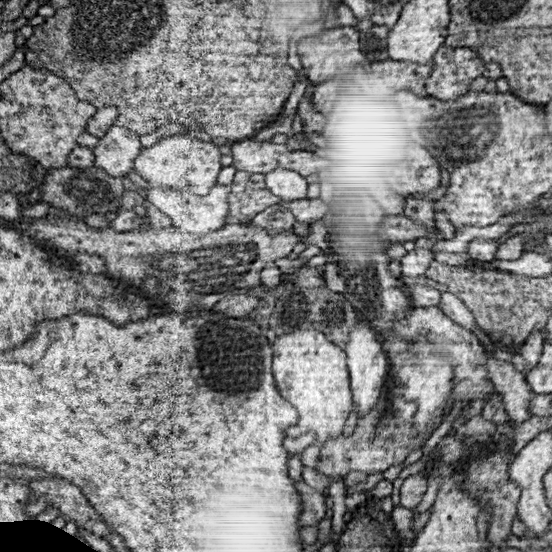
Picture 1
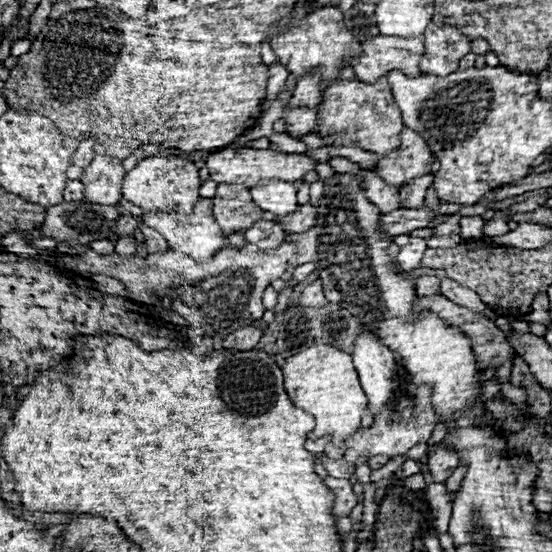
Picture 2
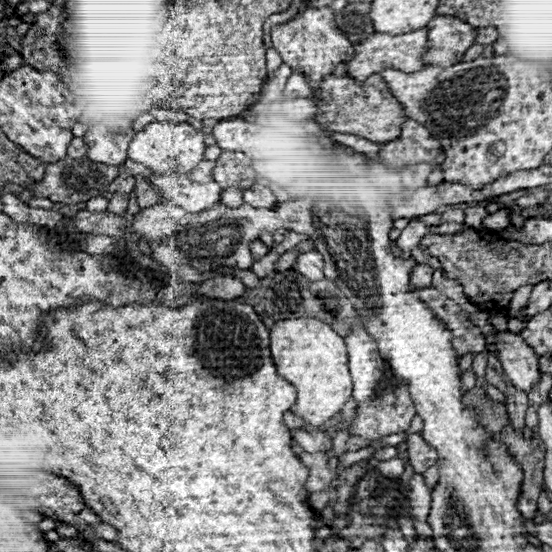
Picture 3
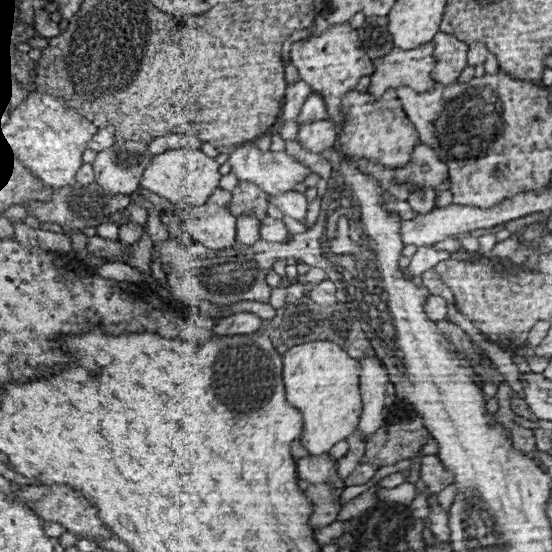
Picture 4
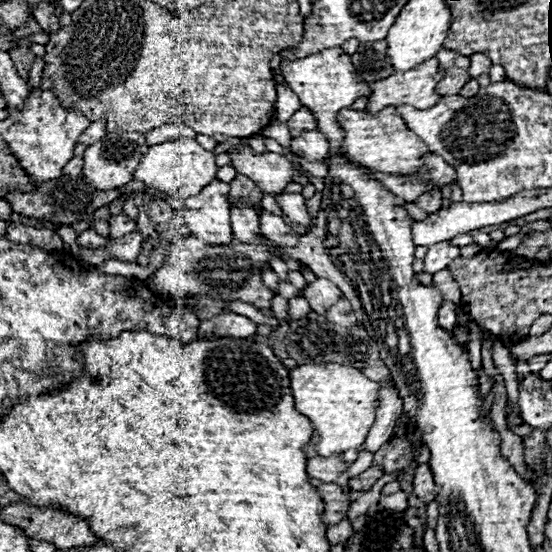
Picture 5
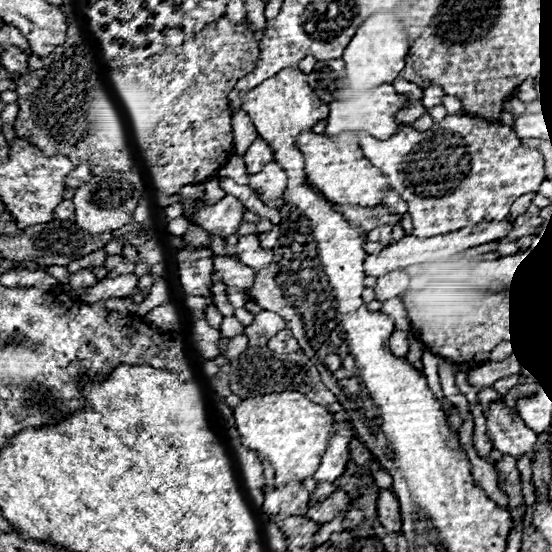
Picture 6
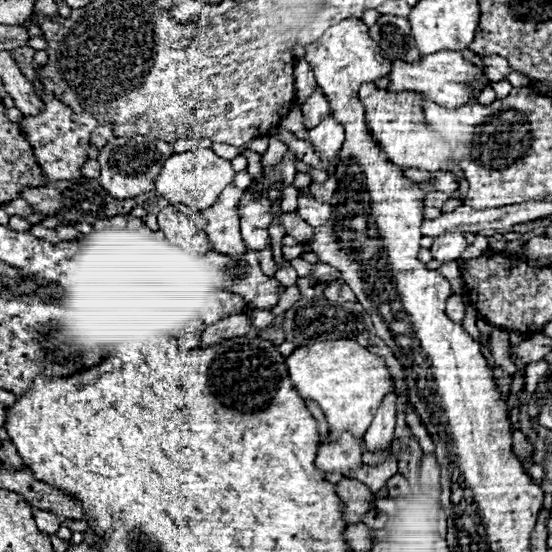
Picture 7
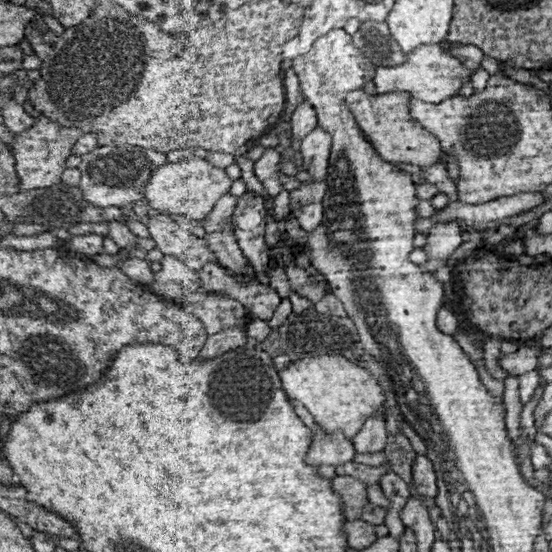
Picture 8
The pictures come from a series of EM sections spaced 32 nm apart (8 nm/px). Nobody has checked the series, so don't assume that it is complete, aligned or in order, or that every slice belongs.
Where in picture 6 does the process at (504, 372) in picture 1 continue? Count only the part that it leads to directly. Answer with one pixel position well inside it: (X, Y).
(507, 433)

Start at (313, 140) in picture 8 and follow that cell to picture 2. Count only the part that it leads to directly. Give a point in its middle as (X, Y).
(298, 121)

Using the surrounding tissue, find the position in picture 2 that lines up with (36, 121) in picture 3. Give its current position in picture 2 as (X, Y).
(26, 167)

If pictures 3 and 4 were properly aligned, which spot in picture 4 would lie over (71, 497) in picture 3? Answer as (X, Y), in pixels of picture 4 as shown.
(93, 511)

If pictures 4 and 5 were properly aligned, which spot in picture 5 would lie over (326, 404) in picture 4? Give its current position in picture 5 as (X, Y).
(339, 418)

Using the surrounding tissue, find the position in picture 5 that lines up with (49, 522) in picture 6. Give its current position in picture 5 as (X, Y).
(51, 492)

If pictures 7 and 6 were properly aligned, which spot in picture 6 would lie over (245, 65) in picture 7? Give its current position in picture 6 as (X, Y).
(178, 111)

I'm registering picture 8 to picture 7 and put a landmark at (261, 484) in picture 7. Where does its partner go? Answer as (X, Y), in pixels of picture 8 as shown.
(254, 487)

